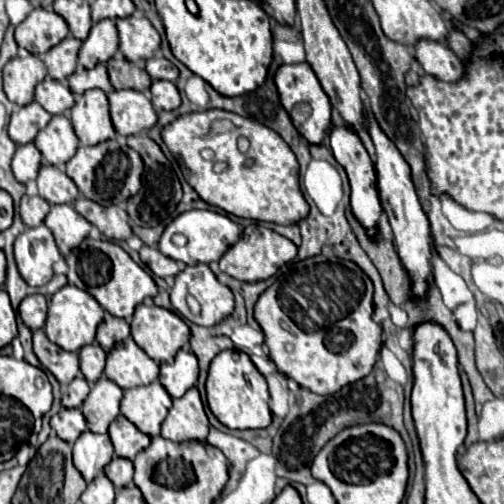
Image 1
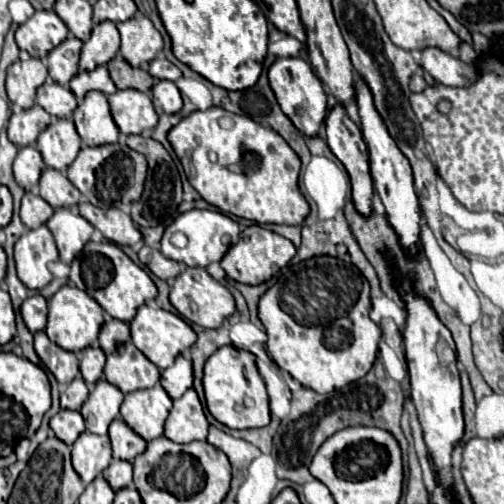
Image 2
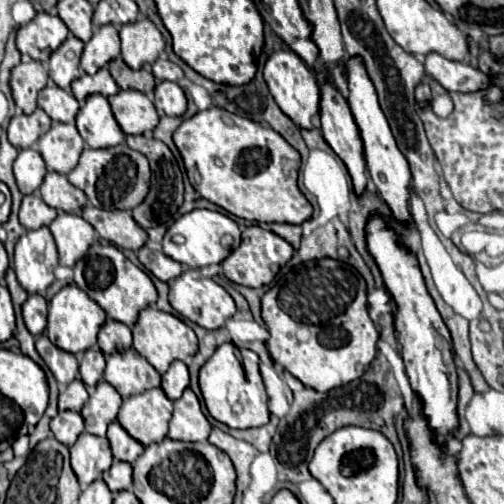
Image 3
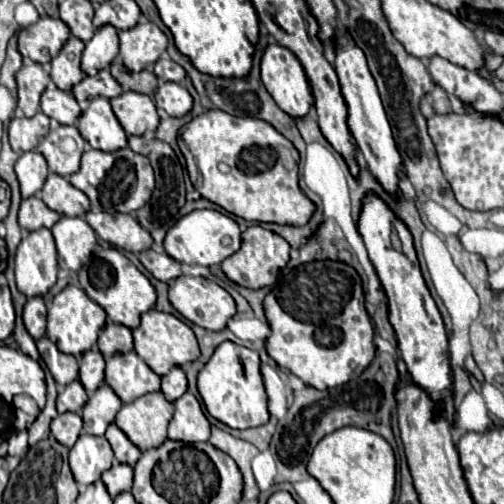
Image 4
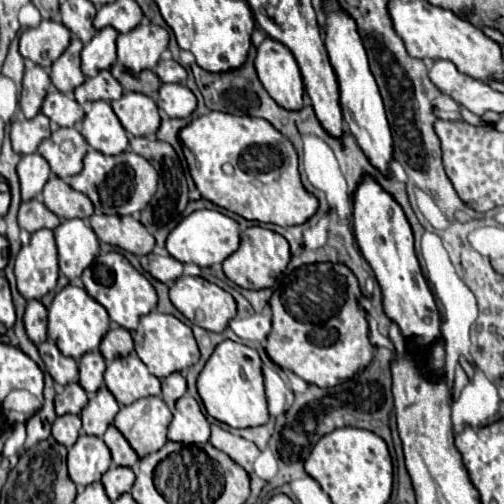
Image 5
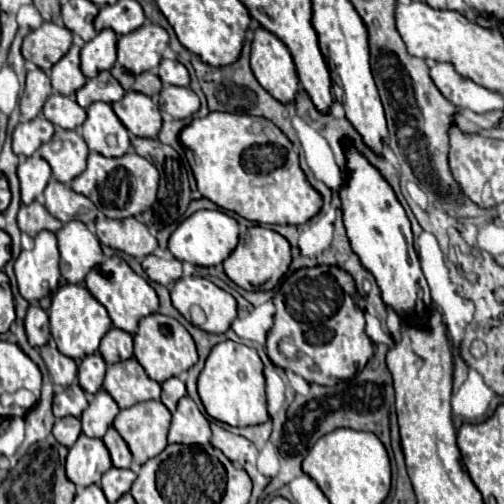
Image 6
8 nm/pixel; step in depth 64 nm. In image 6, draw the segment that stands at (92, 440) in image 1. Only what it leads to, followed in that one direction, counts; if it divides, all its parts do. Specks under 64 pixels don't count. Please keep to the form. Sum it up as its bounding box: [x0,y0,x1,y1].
[66,436,112,486]

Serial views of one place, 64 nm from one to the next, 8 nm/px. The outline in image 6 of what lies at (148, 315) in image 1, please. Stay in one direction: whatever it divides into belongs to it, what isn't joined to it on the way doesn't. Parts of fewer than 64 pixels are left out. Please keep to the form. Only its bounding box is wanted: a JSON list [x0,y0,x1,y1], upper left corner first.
[134,312,198,382]

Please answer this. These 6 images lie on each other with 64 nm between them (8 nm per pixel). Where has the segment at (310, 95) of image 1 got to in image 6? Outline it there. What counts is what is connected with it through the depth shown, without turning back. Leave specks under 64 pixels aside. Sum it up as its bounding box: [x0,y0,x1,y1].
[252,28,300,104]

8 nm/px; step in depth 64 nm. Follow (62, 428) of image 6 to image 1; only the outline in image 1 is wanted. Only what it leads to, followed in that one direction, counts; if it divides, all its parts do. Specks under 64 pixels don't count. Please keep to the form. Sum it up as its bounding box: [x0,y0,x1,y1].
[50,408,86,444]

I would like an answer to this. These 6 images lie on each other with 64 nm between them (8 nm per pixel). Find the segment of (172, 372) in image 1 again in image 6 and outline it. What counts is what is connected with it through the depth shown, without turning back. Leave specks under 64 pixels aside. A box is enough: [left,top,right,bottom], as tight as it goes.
[162,376,186,412]

